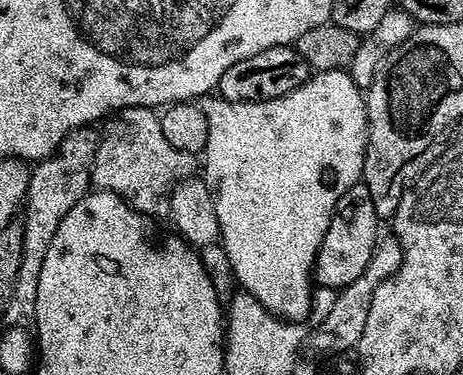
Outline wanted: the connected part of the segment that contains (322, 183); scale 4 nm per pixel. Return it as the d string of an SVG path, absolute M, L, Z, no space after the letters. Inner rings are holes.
M347 70L318 71L301 87L277 99L267 99L261 103L231 103L219 97L204 97L199 100L199 105L202 113L206 113L210 125L210 137L202 156L202 178L212 194L220 226L219 242L229 258L235 282L241 292L251 294L273 315L288 321L303 320L303 315L312 307L314 264L322 245L322 237L326 237L326 229L330 225L332 214L336 212L338 201L355 183L361 182L364 174L364 150L368 147L368 104L365 92L353 81Z

